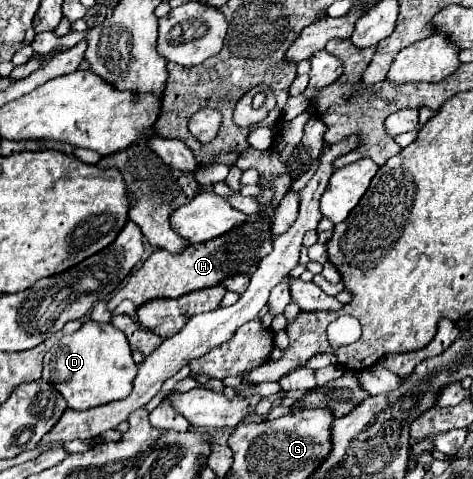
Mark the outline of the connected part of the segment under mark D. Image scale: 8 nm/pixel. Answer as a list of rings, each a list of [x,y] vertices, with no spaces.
[[[85,321],[73,335],[61,337],[43,361],[43,381],[55,385],[55,389],[67,399],[67,405],[75,411],[85,411],[127,397],[133,389],[135,373],[137,365],[131,359],[125,333],[109,323],[95,321]]]

